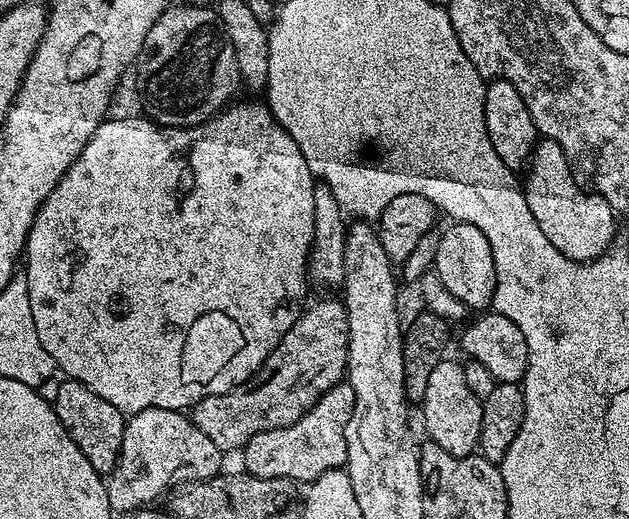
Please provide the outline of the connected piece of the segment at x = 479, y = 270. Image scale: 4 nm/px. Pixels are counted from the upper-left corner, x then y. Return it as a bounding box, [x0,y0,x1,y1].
[432,222,496,309]

